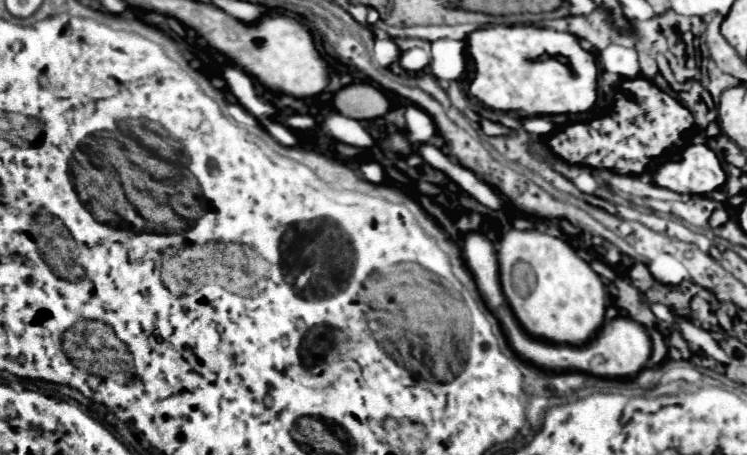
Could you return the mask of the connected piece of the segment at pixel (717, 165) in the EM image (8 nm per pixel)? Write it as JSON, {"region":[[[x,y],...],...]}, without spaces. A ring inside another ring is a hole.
{"region":[[[689,144],[679,160],[661,162],[651,174],[657,186],[679,194],[707,194],[721,188],[727,180],[721,160],[705,144]]]}

